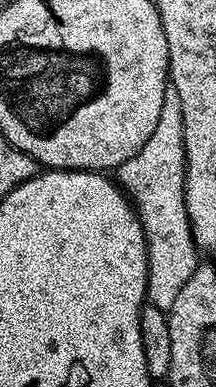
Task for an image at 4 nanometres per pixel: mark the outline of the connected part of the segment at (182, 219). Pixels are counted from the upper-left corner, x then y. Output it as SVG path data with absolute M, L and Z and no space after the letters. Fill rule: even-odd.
M168 85L156 129L141 150L116 169L115 178L139 216L147 246L147 300L170 311L181 287L199 265L199 249L192 236L185 206L184 116L175 87Z

